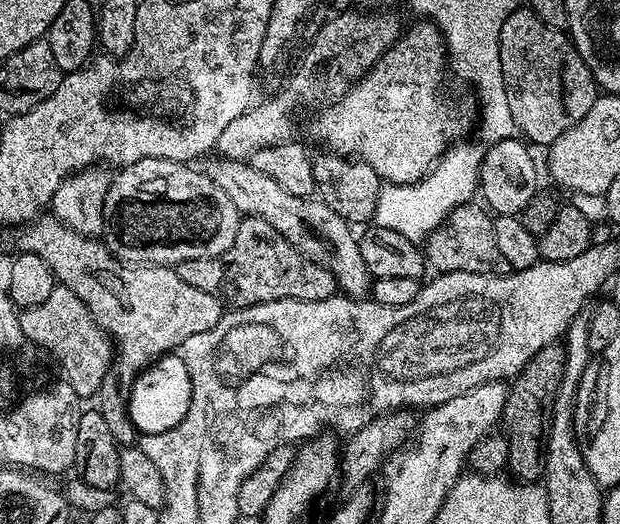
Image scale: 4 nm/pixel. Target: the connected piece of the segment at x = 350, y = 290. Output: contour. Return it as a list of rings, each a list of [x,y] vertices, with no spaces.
[[[208,155],[203,158],[202,171],[215,185],[222,187],[226,195],[230,195],[240,214],[266,219],[266,223],[270,223],[270,227],[274,227],[274,231],[278,231],[278,235],[289,241],[302,256],[330,271],[337,290],[343,296],[357,299],[369,296],[374,278],[366,263],[362,263],[357,234],[353,226],[330,211],[324,201],[315,196],[290,195],[290,191],[278,187],[270,175],[262,175],[262,171],[248,161],[230,161],[219,155]]]

